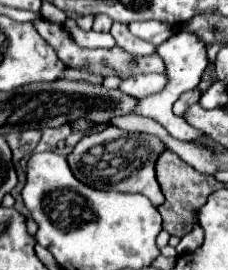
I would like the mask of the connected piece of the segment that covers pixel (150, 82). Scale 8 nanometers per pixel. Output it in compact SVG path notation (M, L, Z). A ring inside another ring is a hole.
M142 73L142 75L132 75L122 81L120 89L126 91L128 95L142 99L154 93L160 93L168 83L166 75L154 75L154 73Z

